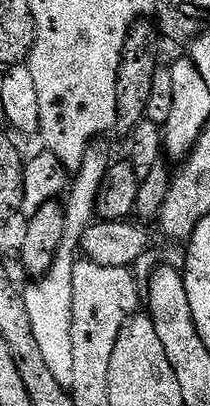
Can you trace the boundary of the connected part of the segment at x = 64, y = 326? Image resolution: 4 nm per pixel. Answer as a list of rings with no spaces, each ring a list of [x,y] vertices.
[[[66,250],[59,258],[53,260],[47,273],[42,275],[25,290],[29,320],[33,324],[33,336],[41,347],[41,356],[49,364],[49,372],[57,384],[70,388],[73,384],[73,268],[71,253]]]

